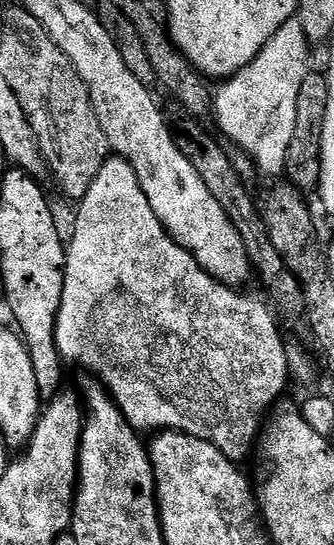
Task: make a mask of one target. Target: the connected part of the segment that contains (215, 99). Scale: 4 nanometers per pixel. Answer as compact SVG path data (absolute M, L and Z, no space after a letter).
M297 17L287 20L264 44L264 48L240 72L221 83L219 90L212 94L212 118L218 121L218 130L230 142L238 145L241 153L247 154L254 161L257 173L279 174L286 169L286 153L292 144L292 136L296 132L296 112L298 111L298 97L300 84L304 84L306 75L311 73L310 50L312 44L306 39L306 33Z

